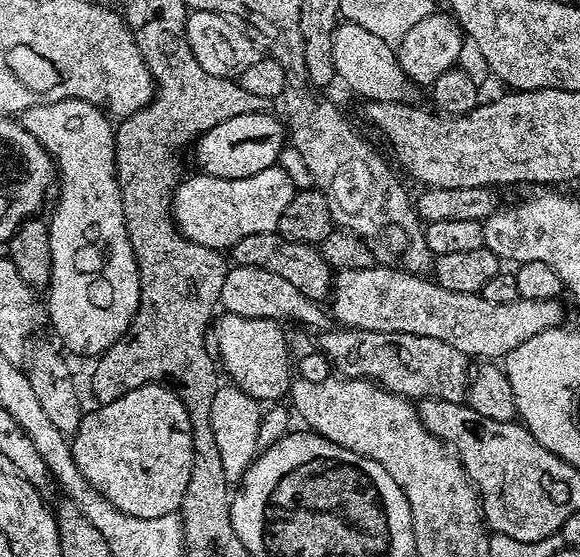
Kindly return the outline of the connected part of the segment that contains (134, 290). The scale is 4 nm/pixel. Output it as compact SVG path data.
M65 98L59 102L42 102L34 104L38 106L30 106L20 115L20 121L25 126L26 131L32 136L36 136L36 140L48 151L50 157L54 159L54 165L57 173L60 175L60 185L58 190L58 203L54 206L54 211L48 217L48 225L50 227L50 251L52 252L52 272L50 273L50 285L48 293L50 295L44 298L44 310L50 313L50 322L54 325L54 330L58 333L58 338L71 350L74 354L94 354L93 356L101 356L108 348L112 348L112 344L116 344L116 340L120 340L120 336L130 325L136 316L138 307L140 306L140 276L138 275L138 261L134 259L134 249L130 243L130 237L126 231L126 221L124 220L124 204L120 200L120 184L118 183L118 175L114 173L114 131L111 119L107 117L103 111L97 106L88 104L79 98Z

